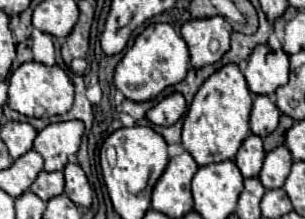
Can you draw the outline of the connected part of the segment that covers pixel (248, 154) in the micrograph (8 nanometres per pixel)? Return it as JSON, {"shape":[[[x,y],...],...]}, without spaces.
{"shape":[[[251,133],[241,143],[241,149],[235,155],[235,163],[237,163],[239,171],[243,173],[243,177],[257,177],[261,171],[261,165],[263,165],[263,157],[265,157],[263,139]]]}

